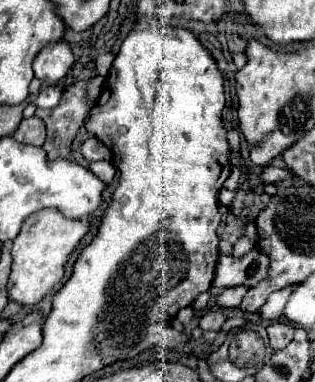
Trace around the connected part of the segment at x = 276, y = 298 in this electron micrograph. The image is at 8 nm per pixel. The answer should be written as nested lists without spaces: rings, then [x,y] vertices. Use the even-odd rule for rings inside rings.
[[[285,287],[285,289],[279,289],[279,291],[271,293],[269,299],[267,299],[267,303],[259,309],[259,315],[263,319],[267,319],[267,321],[279,319],[281,311],[283,311],[283,305],[287,303],[287,297],[291,295],[291,291],[293,291],[293,287]]]

